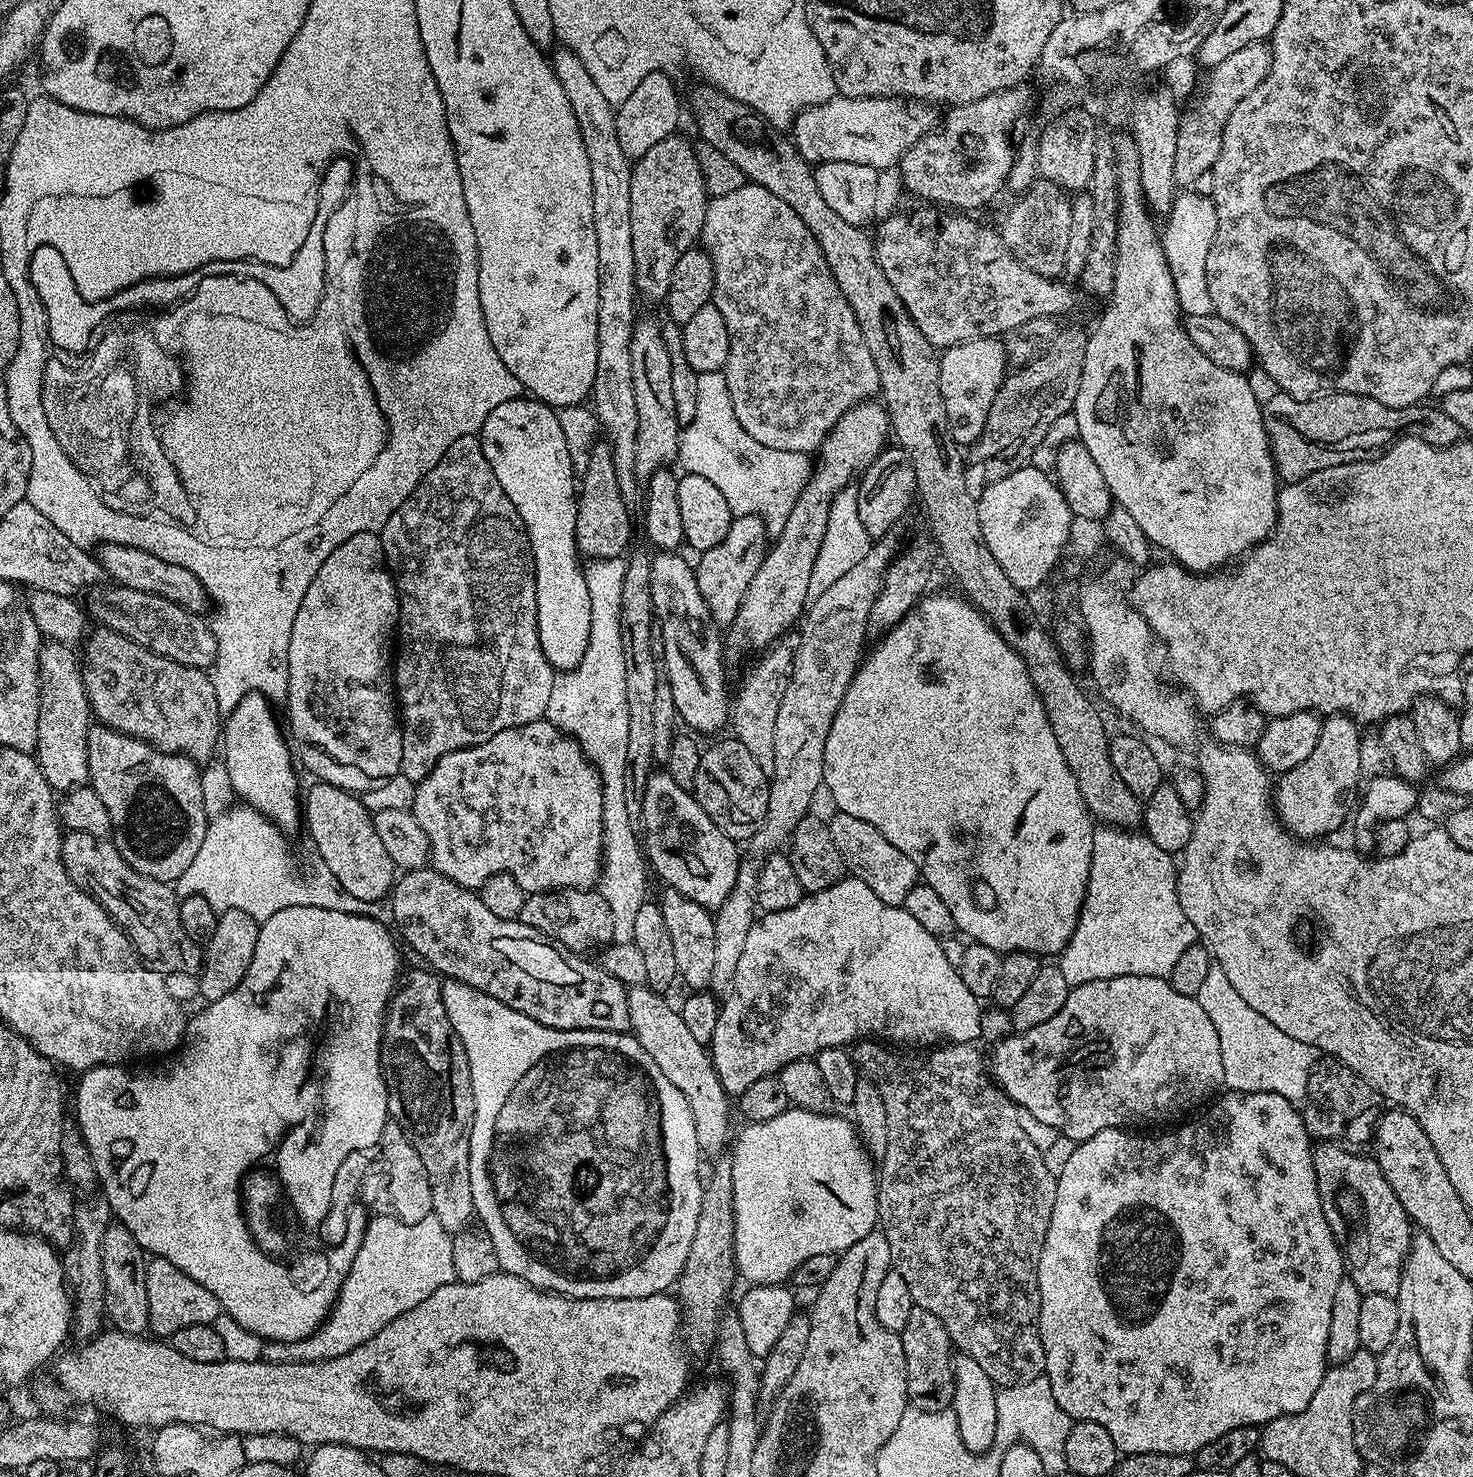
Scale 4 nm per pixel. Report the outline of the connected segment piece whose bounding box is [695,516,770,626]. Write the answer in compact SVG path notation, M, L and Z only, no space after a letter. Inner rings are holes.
M737 516L718 546L699 553L700 564L695 565L698 590L702 590L702 598L708 601L708 609L718 626L731 626L734 622L742 597L754 574L758 574L758 566L762 566L769 547L770 536L760 516Z

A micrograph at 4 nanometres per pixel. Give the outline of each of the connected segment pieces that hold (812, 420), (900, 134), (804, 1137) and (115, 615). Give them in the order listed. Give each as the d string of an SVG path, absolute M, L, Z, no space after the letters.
M745 182L738 190L730 194L713 196L708 201L704 231L702 233L702 247L707 252L714 266L714 290L712 303L718 310L722 310L722 318L726 318L726 330L730 330L730 354L726 358L726 366L722 369L726 378L726 386L730 394L730 402L734 410L734 418L754 438L754 442L762 442L762 446L770 446L774 450L790 450L791 452L815 453L824 444L825 438L834 430L834 426L842 414L855 404L871 401L879 393L880 379L878 366L874 366L874 358L870 358L870 349L866 346L866 338L862 338L862 330L858 326L858 318L854 318L854 310L850 310L850 302L838 290L838 282L834 282L834 274L830 274L830 266L806 222L778 198L770 190L751 182Z
M835 95L825 104L815 104L797 114L792 121L790 139L802 158L815 166L825 160L830 162L858 162L858 166L870 166L877 170L884 168L895 169L900 159L908 153L910 146L918 142L932 131L938 124L937 109L924 102L909 102L904 98L891 96L867 96L866 98L849 98L848 96Z
M795 1106L788 1107L778 1118L770 1118L757 1124L748 1122L740 1133L735 1133L734 1143L730 1148L732 1158L732 1173L734 1174L734 1246L736 1247L736 1270L741 1277L749 1281L749 1285L784 1284L791 1277L793 1270L801 1266L806 1258L815 1255L830 1255L845 1252L858 1238L866 1238L866 1234L877 1227L876 1219L876 1189L878 1187L878 1172L874 1161L868 1155L860 1137L851 1121L840 1116L832 1116L828 1112L811 1112Z
M97 586L87 593L86 612L93 621L96 621L103 627L110 628L122 634L128 640L138 642L142 646L146 646L154 654L170 658L174 662L178 662L187 668L211 669L216 663L216 655L218 654L218 642L212 633L211 623L203 615L187 612L182 606L178 606L174 602L170 602L166 598L162 598L158 594L146 594L142 590L134 590L133 588L122 588L119 586L111 586L112 588L104 588L105 586Z

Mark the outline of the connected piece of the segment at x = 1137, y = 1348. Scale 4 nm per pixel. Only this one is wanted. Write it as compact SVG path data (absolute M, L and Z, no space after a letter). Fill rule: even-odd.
M1228 1090L1216 1102L1217 1104L1205 1116L1200 1116L1197 1120L1189 1119L1187 1122L1173 1127L1176 1128L1173 1132L1164 1132L1161 1136L1135 1136L1132 1133L1135 1131L1125 1130L1123 1127L1102 1130L1098 1134L1094 1134L1094 1138L1079 1141L1073 1147L1076 1149L1065 1158L1060 1172L1058 1168L1054 1214L1050 1218L1042 1258L1038 1262L1040 1337L1044 1347L1044 1375L1048 1377L1050 1390L1054 1390L1054 1402L1058 1402L1058 1406L1062 1406L1062 1410L1066 1410L1066 1414L1073 1422L1078 1420L1098 1422L1098 1426L1104 1427L1106 1434L1110 1434L1110 1438L1114 1438L1114 1446L1117 1450L1124 1454L1157 1452L1158 1454L1192 1456L1198 1450L1202 1450L1202 1446L1214 1442L1219 1436L1230 1430L1255 1428L1266 1425L1279 1416L1298 1414L1302 1410L1306 1410L1306 1406L1310 1406L1310 1398L1314 1398L1314 1390L1318 1390L1318 1386L1322 1386L1325 1371L1330 1364L1326 1354L1326 1346L1330 1338L1330 1306L1334 1303L1334 1293L1336 1293L1338 1282L1346 1279L1346 1269L1341 1246L1330 1230L1330 1222L1326 1222L1326 1214L1322 1214L1322 1198L1318 1198L1318 1186L1312 1165L1314 1144L1304 1125L1301 1109L1297 1105L1291 1104L1286 1098L1282 1098L1282 1094L1270 1094L1269 1092L1233 1092Z

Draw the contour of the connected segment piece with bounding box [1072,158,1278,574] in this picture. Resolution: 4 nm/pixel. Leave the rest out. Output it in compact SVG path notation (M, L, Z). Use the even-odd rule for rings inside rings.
M1135 158L1121 159L1118 167L1120 169L1120 181L1118 182L1120 205L1118 206L1114 286L1110 299L1105 303L1109 304L1105 306L1104 313L1101 314L1100 321L1096 324L1096 329L1088 332L1086 362L1082 362L1082 383L1078 386L1078 398L1072 407L1072 412L1077 418L1077 437L1080 443L1086 446L1086 450L1090 450L1090 458L1094 458L1098 470L1102 470L1102 478L1106 478L1106 486L1110 490L1113 501L1119 507L1124 508L1126 514L1130 514L1130 518L1134 518L1134 522L1138 522L1142 534L1146 534L1148 543L1159 551L1161 548L1162 551L1169 552L1172 555L1169 557L1175 563L1182 565L1190 572L1212 574L1251 552L1256 545L1268 539L1273 528L1276 527L1278 477L1276 463L1272 457L1272 448L1268 445L1264 410L1258 399L1254 398L1253 381L1245 373L1226 370L1222 366L1210 362L1210 358L1206 358L1206 354L1202 354L1202 350L1198 350L1198 346L1194 346L1194 342L1190 342L1190 336L1184 329L1178 294L1174 290L1174 278L1170 274L1170 266L1166 262L1164 242L1158 231L1158 224L1152 221L1154 216L1144 198L1142 182L1139 181L1139 162Z

